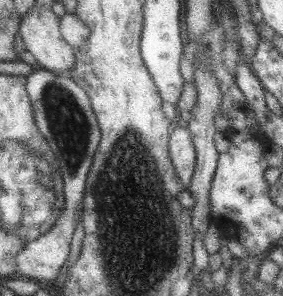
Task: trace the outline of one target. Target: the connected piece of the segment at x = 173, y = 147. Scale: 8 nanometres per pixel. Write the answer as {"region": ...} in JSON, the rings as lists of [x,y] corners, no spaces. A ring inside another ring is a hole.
{"region":[[[173,123],[167,148],[170,163],[174,167],[174,174],[178,182],[186,189],[195,169],[195,151],[190,132]]]}

